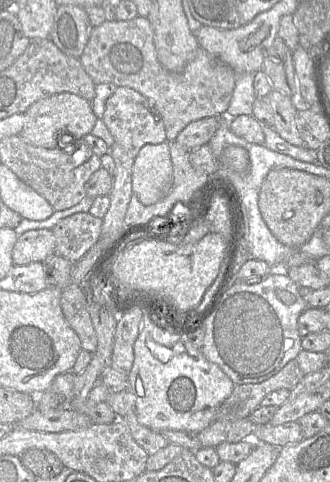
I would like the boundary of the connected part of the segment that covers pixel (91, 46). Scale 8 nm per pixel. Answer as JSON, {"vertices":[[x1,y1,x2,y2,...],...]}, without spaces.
{"vertices":[[141,16,126,21,106,20,101,25,93,27,79,61,96,85,113,83,117,87,130,87,145,96,160,114,168,142,175,141,178,134,193,121,212,116,225,116,236,82,233,69,200,46,183,71,175,73,166,70,156,56,151,23,147,17]]}

